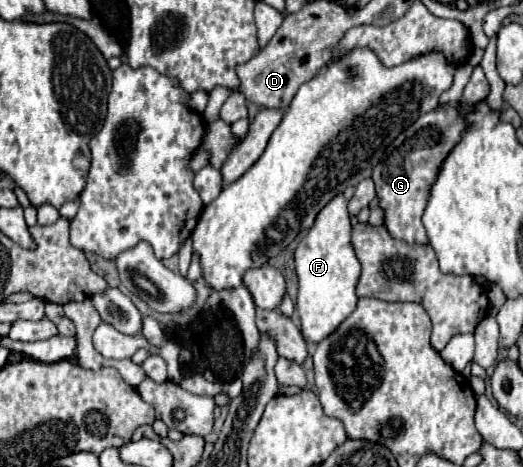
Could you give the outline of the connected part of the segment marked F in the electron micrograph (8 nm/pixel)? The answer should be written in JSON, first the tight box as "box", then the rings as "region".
{"box":[295,195,361,343],"region":[[[343,195],[327,203],[307,237],[295,251],[295,273],[299,281],[295,309],[301,319],[301,333],[307,343],[319,343],[327,339],[355,309],[357,295],[355,285],[361,275],[361,263],[351,245],[351,223],[347,213],[347,199]]]}

